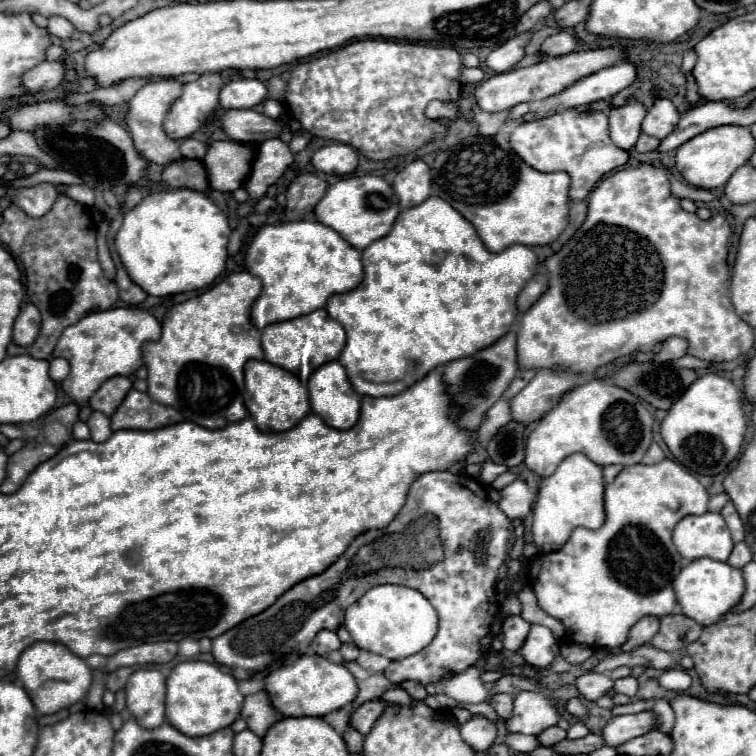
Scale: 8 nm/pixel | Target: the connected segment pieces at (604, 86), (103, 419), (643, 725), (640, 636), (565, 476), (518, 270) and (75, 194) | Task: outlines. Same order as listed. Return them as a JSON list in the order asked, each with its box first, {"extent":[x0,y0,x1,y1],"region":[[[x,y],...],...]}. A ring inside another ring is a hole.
[{"extent":[521,61,637,121],"region":[[[621,61],[613,67],[601,69],[599,73],[587,75],[583,79],[579,79],[575,85],[563,89],[563,93],[557,93],[555,97],[549,97],[545,101],[541,101],[539,105],[533,107],[533,111],[529,115],[525,115],[525,119],[521,121],[529,121],[529,119],[539,119],[539,117],[547,117],[551,113],[557,113],[561,109],[571,109],[571,107],[585,107],[593,101],[599,99],[607,99],[617,95],[621,89],[629,87],[633,81],[637,79],[637,67],[631,61]]]},{"extent":[87,411,113,441],"region":[[[93,411],[89,421],[87,421],[89,429],[91,429],[91,439],[93,441],[105,441],[113,431],[111,431],[111,421],[107,415],[99,413],[99,411]]]},{"extent":[601,713,655,747],"region":[[[635,713],[635,715],[619,715],[613,717],[603,729],[601,729],[601,737],[605,741],[605,745],[609,747],[619,747],[623,743],[627,743],[633,737],[639,737],[647,731],[651,731],[655,725],[655,719],[651,717],[651,713]]]},{"extent":[621,615,661,651],"region":[[[647,615],[647,617],[639,619],[631,629],[629,641],[621,649],[631,651],[643,643],[649,643],[653,639],[653,635],[659,631],[659,625],[661,625],[661,617],[655,617],[655,615]]]},{"extent":[533,453,603,553],"region":[[[573,453],[561,461],[557,471],[539,485],[539,497],[533,507],[533,543],[541,553],[557,551],[565,545],[575,527],[599,529],[603,525],[603,469],[583,453]]]},{"extent":[325,197,537,397],"region":[[[429,197],[427,201],[423,201],[417,207],[411,209],[403,209],[399,213],[399,217],[395,219],[393,229],[381,237],[379,241],[373,241],[365,251],[363,251],[363,271],[365,277],[361,281],[359,287],[355,287],[349,293],[341,293],[341,295],[331,295],[325,309],[327,313],[345,329],[347,333],[347,345],[339,355],[339,363],[345,367],[347,377],[353,385],[353,389],[359,395],[371,395],[371,397],[383,397],[383,395],[395,395],[401,393],[403,389],[411,387],[415,381],[423,379],[429,371],[433,371],[435,367],[441,367],[453,359],[461,359],[461,357],[469,357],[473,353],[477,353],[479,349],[495,343],[499,337],[503,337],[503,333],[507,333],[507,329],[511,327],[511,323],[515,321],[517,313],[515,313],[515,297],[519,293],[519,289],[533,277],[535,273],[535,265],[537,265],[537,255],[525,247],[525,245],[511,245],[501,253],[491,253],[485,249],[485,245],[481,243],[481,239],[475,233],[475,227],[461,217],[455,209],[451,209],[451,205],[447,205],[447,201],[443,201],[441,197]],[[447,255],[461,255],[465,257],[465,265],[461,267],[459,263],[447,263]]]},{"extent":[63,185,95,207],"region":[[[71,185],[71,187],[67,187],[67,191],[63,195],[67,195],[69,199],[73,199],[73,201],[85,205],[85,207],[95,205],[95,193],[89,185]]]}]

